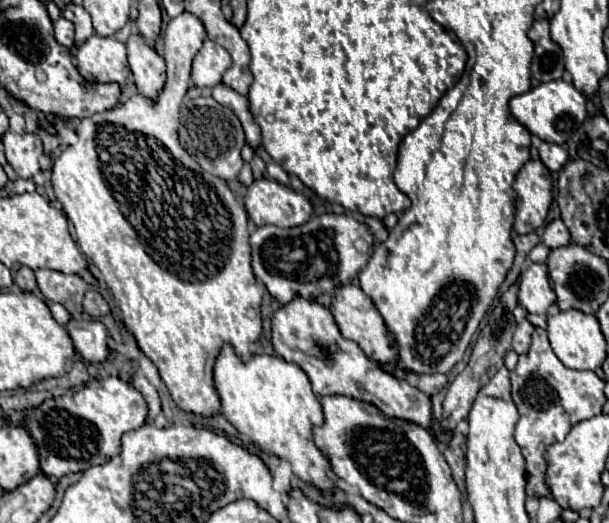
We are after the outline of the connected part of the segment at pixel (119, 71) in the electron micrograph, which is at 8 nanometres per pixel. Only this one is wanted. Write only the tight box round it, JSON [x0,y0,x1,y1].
[77,35,127,83]

